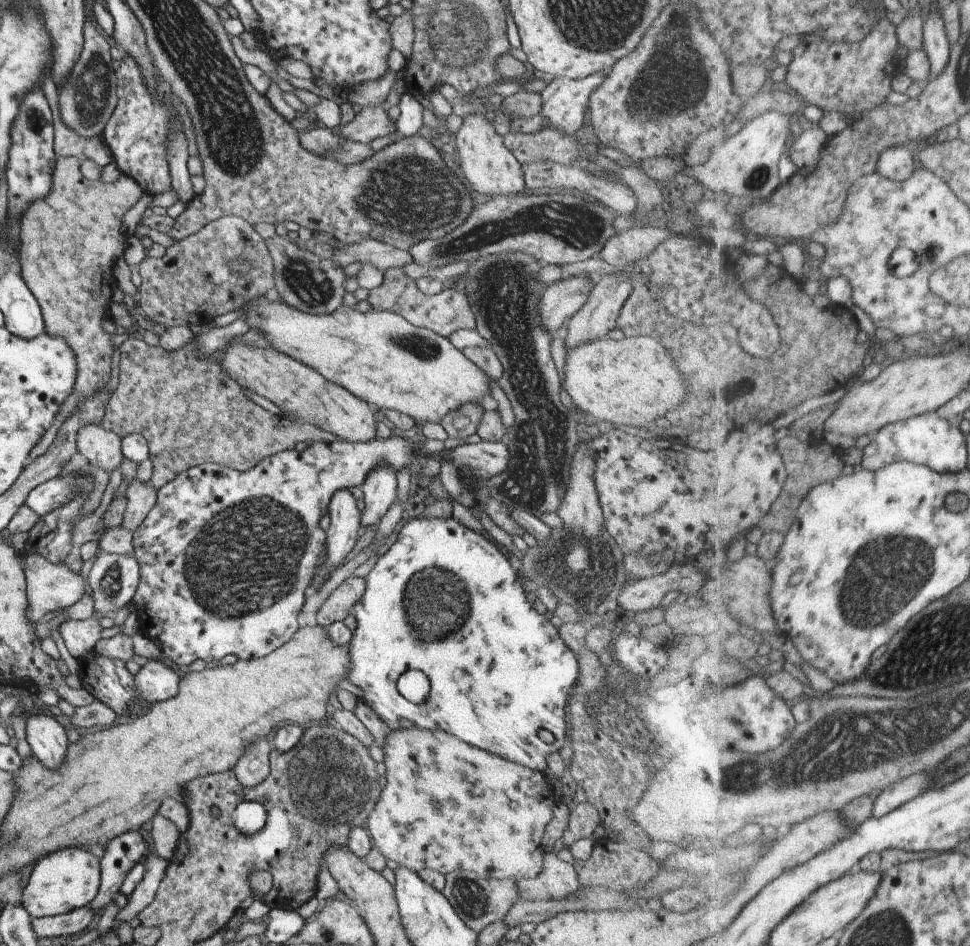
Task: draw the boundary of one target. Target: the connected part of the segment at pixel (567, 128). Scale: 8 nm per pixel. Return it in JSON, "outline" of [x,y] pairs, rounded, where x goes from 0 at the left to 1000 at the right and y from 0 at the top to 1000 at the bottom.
{"outline":[[[613,77],[600,84],[587,84],[584,80],[574,80],[558,95],[559,114],[557,122],[566,129],[566,133],[576,134],[584,142],[592,143],[602,131],[602,124],[606,115],[608,101],[614,96],[625,82],[625,78]]]}

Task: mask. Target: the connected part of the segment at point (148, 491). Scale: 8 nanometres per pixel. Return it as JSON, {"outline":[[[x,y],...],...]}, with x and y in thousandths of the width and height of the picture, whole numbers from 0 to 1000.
{"outline":[[[137,506],[131,515],[130,541],[128,542],[128,552],[124,558],[140,562],[153,541],[159,537],[162,529],[162,517],[154,511],[146,512],[143,507]]]}

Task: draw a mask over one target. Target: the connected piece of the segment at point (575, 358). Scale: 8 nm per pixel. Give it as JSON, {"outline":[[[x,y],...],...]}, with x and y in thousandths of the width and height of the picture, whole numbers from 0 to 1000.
{"outline":[[[656,353],[642,359],[618,356],[588,369],[578,411],[598,434],[618,445],[671,452],[675,443],[691,438],[705,425],[710,410],[682,364],[668,354]]]}

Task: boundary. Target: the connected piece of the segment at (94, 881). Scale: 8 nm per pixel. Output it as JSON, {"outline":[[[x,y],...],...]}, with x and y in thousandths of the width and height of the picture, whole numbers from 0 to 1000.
{"outline":[[[82,895],[61,897],[39,910],[31,922],[21,957],[32,970],[56,969],[91,958],[104,937],[103,909]]]}

